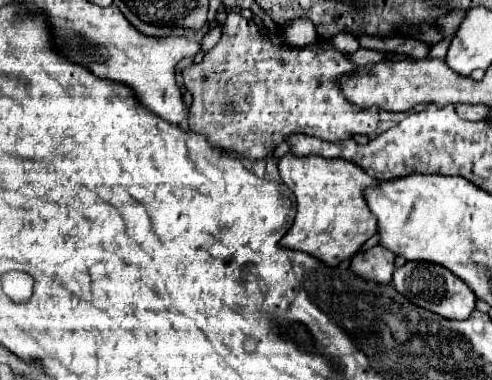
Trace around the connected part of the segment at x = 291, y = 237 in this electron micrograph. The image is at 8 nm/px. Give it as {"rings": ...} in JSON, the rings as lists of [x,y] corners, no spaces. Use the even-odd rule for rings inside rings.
{"rings":[[[286,154],[284,158],[280,158],[278,162],[278,170],[280,170],[280,178],[292,188],[292,192],[296,194],[296,202],[298,202],[298,214],[296,220],[292,224],[292,228],[282,238],[282,246],[286,248],[294,248],[294,250],[302,250],[308,252],[312,256],[316,256],[318,260],[322,260],[324,264],[336,266],[340,262],[344,262],[346,258],[350,258],[352,254],[356,254],[356,250],[376,234],[378,226],[376,226],[376,218],[370,212],[366,198],[364,198],[364,190],[370,186],[376,186],[378,180],[370,178],[360,166],[354,166],[354,162],[344,160],[344,158],[322,158],[322,156],[296,156],[296,154]]]}

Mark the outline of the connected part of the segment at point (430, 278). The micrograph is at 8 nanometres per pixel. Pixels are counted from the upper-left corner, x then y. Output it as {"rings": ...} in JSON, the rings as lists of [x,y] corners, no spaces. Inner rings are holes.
{"rings":[[[406,262],[402,268],[394,270],[392,284],[402,296],[406,296],[416,306],[432,310],[450,320],[466,320],[476,306],[476,296],[466,286],[466,282],[454,276],[448,268],[434,262]]]}

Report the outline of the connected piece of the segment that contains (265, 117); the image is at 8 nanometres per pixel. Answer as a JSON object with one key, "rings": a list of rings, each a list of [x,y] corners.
{"rings":[[[230,12],[224,26],[220,42],[204,54],[202,62],[190,64],[182,70],[184,86],[192,92],[194,102],[190,106],[188,126],[194,132],[204,134],[214,146],[224,148],[230,154],[248,160],[260,160],[272,156],[272,150],[284,142],[290,134],[306,134],[326,142],[348,140],[356,134],[374,134],[378,128],[378,108],[360,108],[344,98],[340,92],[340,78],[354,76],[358,66],[354,66],[342,52],[338,52],[328,42],[312,42],[302,48],[280,48],[270,40],[262,40],[258,26],[252,18],[240,12]]]}

